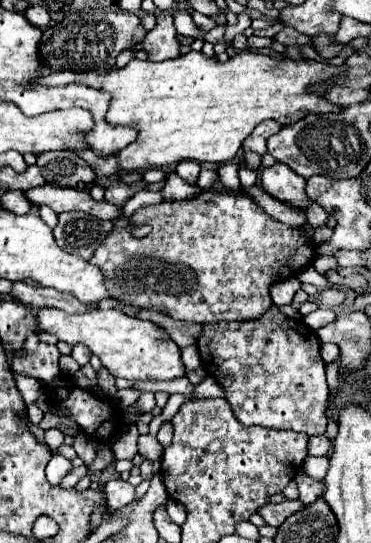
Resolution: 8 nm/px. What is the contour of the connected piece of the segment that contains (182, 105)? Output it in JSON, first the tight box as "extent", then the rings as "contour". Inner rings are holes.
{"extent":[35,52,341,172],"contour":[[[189,52],[181,58],[175,58],[175,60],[165,60],[165,62],[151,62],[151,60],[131,60],[125,68],[115,68],[111,70],[109,74],[79,74],[79,72],[73,72],[64,70],[60,72],[53,72],[53,74],[45,74],[45,76],[39,76],[35,82],[41,84],[41,86],[65,86],[65,84],[71,84],[71,82],[77,82],[77,84],[85,84],[85,86],[91,86],[95,90],[101,90],[101,92],[107,92],[111,94],[111,102],[109,102],[109,110],[107,110],[107,116],[105,120],[111,124],[111,126],[133,126],[137,130],[137,140],[131,142],[129,146],[125,146],[123,150],[117,152],[117,158],[119,158],[119,170],[123,172],[131,172],[131,170],[149,170],[149,168],[163,168],[163,166],[169,166],[169,164],[177,164],[177,162],[183,162],[183,160],[197,160],[201,164],[225,164],[229,160],[233,160],[233,156],[237,154],[237,150],[241,148],[243,140],[253,132],[253,128],[257,124],[261,124],[263,120],[267,118],[273,118],[277,122],[281,122],[283,126],[287,124],[293,124],[297,122],[297,118],[305,112],[315,112],[315,114],[321,114],[321,112],[331,112],[331,110],[339,110],[339,106],[335,104],[329,104],[325,98],[323,98],[323,92],[321,94],[309,94],[309,90],[305,90],[305,86],[309,86],[309,82],[317,82],[317,78],[325,78],[325,74],[337,74],[337,70],[341,70],[341,66],[329,66],[329,64],[323,64],[323,62],[315,62],[315,60],[305,60],[305,62],[289,62],[287,58],[269,58],[269,56],[263,56],[263,54],[255,54],[255,52],[241,52],[233,58],[229,58],[227,62],[217,62],[215,58],[207,58],[205,54],[201,52]]]}

